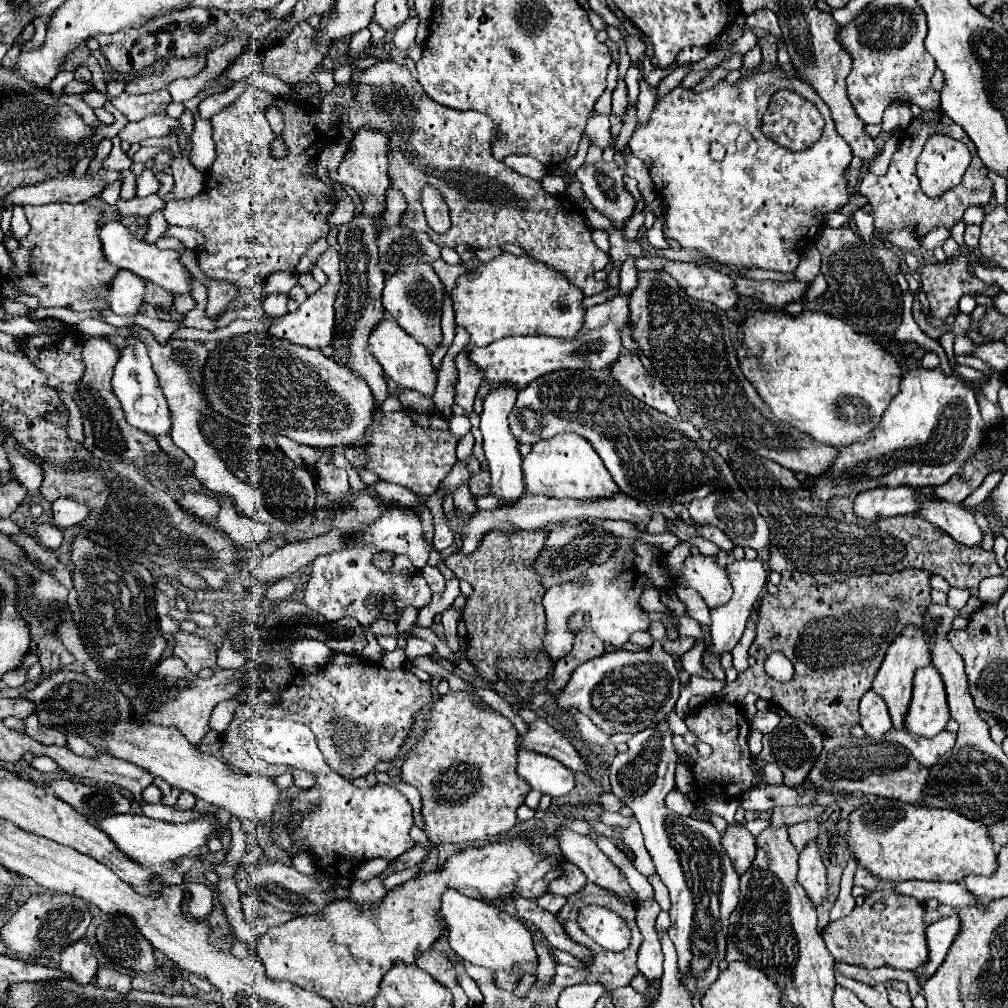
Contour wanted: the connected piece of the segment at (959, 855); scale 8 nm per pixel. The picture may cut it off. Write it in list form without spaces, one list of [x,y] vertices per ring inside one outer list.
[[[873,795],[873,803],[867,801],[849,815],[849,827],[845,831],[847,849],[861,867],[885,881],[961,881],[965,875],[991,875],[995,871],[995,849],[987,835],[987,827],[979,821],[971,821],[959,813],[945,809],[929,809],[909,805],[899,799],[883,799]]]

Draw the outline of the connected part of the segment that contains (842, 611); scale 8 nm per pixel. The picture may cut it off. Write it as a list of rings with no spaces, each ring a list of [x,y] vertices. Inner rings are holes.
[[[903,569],[891,575],[855,575],[845,581],[835,581],[835,585],[819,585],[809,573],[783,571],[779,591],[761,599],[757,637],[749,647],[749,655],[753,655],[757,663],[739,673],[733,683],[725,685],[723,699],[741,705],[747,693],[755,693],[757,697],[779,703],[793,719],[815,727],[825,737],[851,735],[851,729],[859,725],[859,699],[871,689],[889,643],[901,633],[905,625],[923,623],[923,613],[931,605],[929,593],[929,575],[921,569]],[[771,653],[783,653],[793,663],[795,675],[791,681],[781,683],[767,675],[763,665]]]

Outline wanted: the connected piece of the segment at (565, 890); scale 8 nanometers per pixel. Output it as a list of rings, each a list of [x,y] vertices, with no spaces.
[[[561,861],[559,867],[563,871],[563,875],[549,883],[549,893],[569,897],[571,893],[577,893],[579,889],[583,889],[587,877],[577,869],[577,865],[571,865],[569,861]]]

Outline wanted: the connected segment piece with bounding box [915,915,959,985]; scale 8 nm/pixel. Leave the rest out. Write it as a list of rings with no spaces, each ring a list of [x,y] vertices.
[[[955,915],[951,917],[943,917],[935,923],[931,923],[927,927],[927,961],[915,971],[917,979],[921,979],[921,985],[925,985],[925,981],[935,973],[935,969],[943,963],[951,941],[955,939],[955,933],[959,931],[959,919]]]

